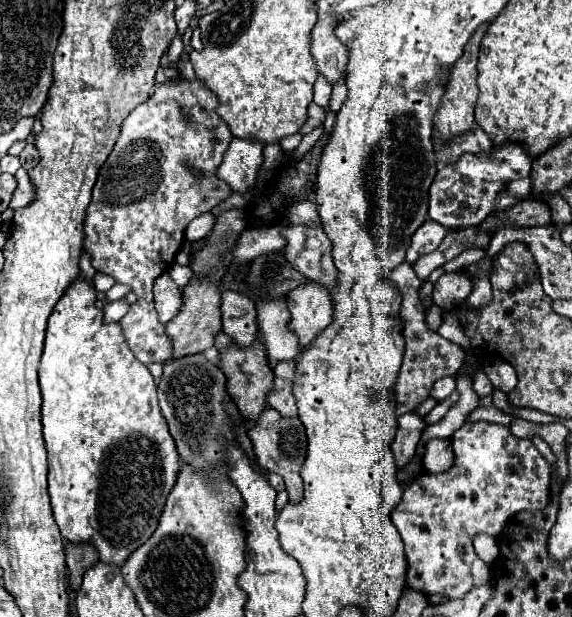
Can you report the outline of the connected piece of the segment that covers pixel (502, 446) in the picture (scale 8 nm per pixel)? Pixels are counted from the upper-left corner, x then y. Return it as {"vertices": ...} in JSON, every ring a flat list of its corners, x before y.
{"vertices":[[466,421,450,441,456,453,456,463,452,469,436,475,422,475,416,483,412,483,404,491,400,505,394,509,392,521,406,547,408,585,416,591,422,591,424,595,446,593,448,597,462,597,470,589,490,581,490,567,480,561,480,557,476,557,472,549,472,537,476,533,498,537,504,529,504,523,508,523,514,513,532,511,534,503,548,503,552,467,538,453,530,439,514,437,504,425]]}

